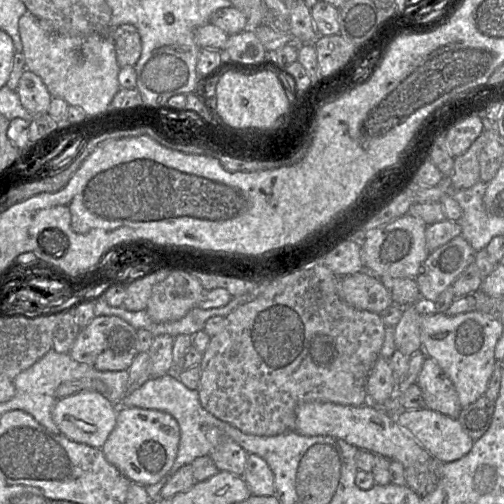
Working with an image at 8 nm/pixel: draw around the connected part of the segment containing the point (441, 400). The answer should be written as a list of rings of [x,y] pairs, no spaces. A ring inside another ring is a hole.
[[[426,358],[416,384],[420,387],[425,408],[457,419],[462,407],[457,391],[440,366]]]

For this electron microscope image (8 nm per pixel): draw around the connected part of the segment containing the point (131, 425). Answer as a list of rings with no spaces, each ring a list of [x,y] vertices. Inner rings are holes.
[[[139,407],[117,408],[116,425],[101,450],[109,463],[130,480],[148,486],[157,483],[172,467],[180,441],[178,422],[169,413]]]

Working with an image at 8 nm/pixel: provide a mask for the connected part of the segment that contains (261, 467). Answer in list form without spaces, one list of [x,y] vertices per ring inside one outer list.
[[[248,454],[242,474],[251,495],[275,495],[274,474],[266,461],[256,454]]]

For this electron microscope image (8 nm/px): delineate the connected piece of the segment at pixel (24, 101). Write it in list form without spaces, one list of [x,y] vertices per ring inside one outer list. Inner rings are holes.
[[[25,70],[20,77],[16,89],[21,104],[33,116],[48,113],[52,96],[43,80],[29,70]]]

